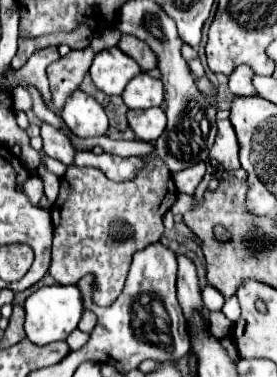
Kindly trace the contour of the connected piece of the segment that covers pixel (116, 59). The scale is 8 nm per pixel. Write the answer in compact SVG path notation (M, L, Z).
M118 47L100 51L90 67L90 77L94 85L106 95L122 95L126 83L138 73L142 73L140 65Z

